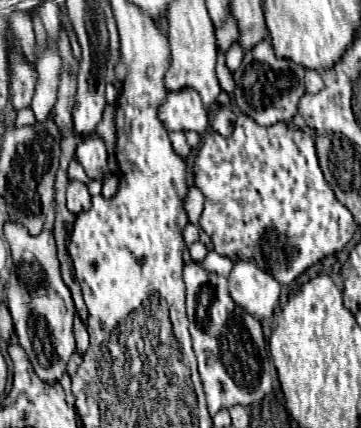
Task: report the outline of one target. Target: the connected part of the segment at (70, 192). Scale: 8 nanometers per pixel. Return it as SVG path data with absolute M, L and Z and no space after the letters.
M71 181L67 187L67 209L73 215L79 215L81 211L87 211L91 207L91 195L85 185L79 181Z

